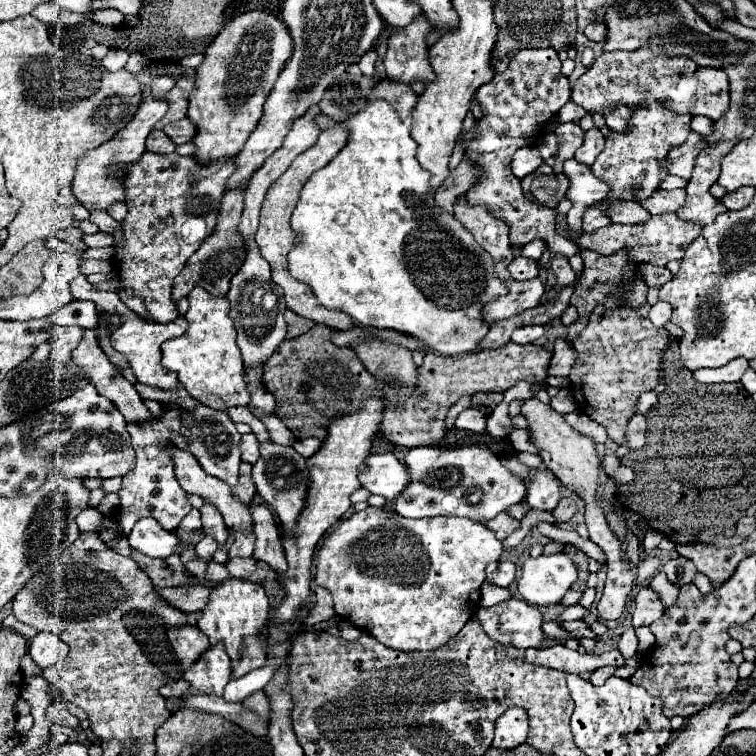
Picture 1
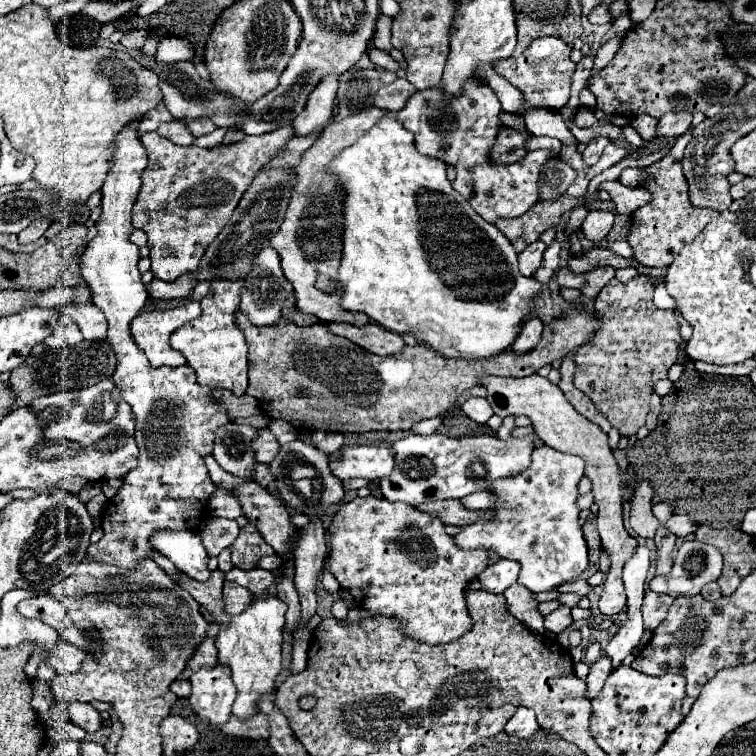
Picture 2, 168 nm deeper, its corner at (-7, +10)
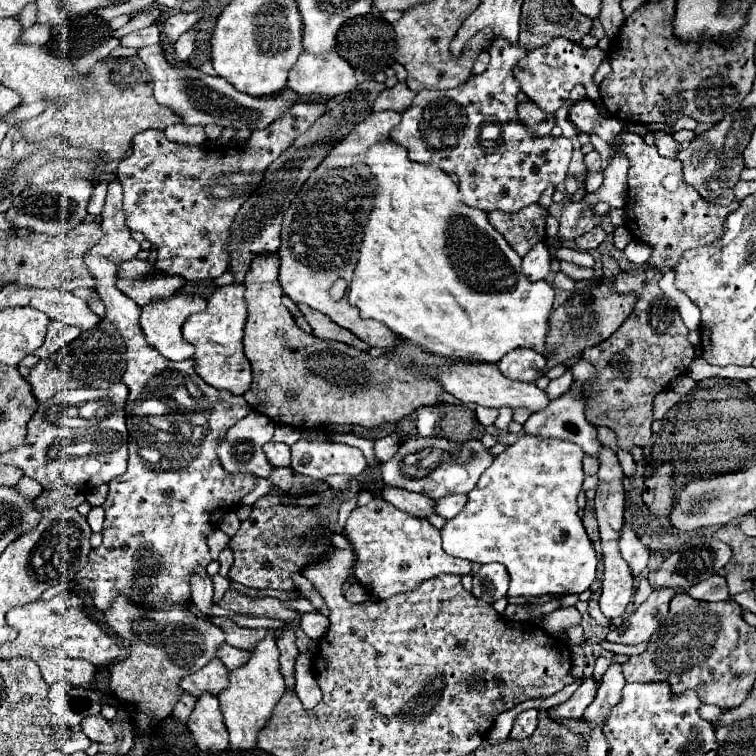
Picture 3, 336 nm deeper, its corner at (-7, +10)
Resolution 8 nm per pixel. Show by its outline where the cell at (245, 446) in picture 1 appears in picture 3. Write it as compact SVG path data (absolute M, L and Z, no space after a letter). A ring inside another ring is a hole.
M268 442L264 444L264 454L272 466L290 466L290 446Z

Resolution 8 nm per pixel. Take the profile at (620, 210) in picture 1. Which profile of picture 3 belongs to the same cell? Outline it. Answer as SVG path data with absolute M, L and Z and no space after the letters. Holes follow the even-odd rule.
M540 204L526 206L514 214L504 214L504 212L496 212L496 210L488 212L490 224L522 256L530 250L530 246L534 246L536 242L542 242L546 238L546 232L544 232L546 216L548 216L548 210L542 208Z

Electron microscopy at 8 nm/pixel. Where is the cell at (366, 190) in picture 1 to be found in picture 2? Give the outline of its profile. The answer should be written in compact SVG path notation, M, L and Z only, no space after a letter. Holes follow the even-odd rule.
M386 112L380 124L338 154L328 172L338 176L346 194L344 252L338 276L344 310L364 312L390 332L412 334L420 344L448 358L490 358L512 346L534 298L542 294L542 284L520 274L514 246L452 188L444 162L416 152L412 132L402 128L394 114Z

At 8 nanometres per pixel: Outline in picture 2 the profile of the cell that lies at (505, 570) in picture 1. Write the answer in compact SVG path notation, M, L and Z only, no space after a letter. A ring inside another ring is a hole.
M496 560L478 576L478 580L482 584L482 590L492 594L502 594L506 588L516 584L518 570L520 566L514 560Z

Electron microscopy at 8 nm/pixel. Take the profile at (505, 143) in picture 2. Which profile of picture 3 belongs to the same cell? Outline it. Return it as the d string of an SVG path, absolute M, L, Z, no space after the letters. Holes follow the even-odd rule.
M534 102L518 104L518 118L528 128L528 132L532 132L534 136L550 134L554 126L554 114L542 112Z

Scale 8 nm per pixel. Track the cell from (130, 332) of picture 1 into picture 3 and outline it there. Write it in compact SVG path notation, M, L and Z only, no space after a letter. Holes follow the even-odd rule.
M174 294L168 300L160 300L160 302L152 302L148 306L142 308L140 314L140 328L148 340L148 344L152 344L152 348L156 348L164 358L168 360L188 360L194 354L194 346L190 346L184 338L182 338L182 324L190 314L196 312L204 312L206 302L200 296L182 296L182 294Z

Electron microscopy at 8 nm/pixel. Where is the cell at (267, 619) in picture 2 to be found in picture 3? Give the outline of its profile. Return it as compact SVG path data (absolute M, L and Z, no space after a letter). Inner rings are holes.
M268 630L266 638L254 644L252 650L248 650L250 658L246 664L242 664L236 670L230 670L228 680L230 686L220 692L220 710L224 716L224 724L230 732L230 748L234 750L252 750L256 748L256 734L258 730L268 722L276 702L282 698L286 686L284 676L280 674L278 664L278 648L276 648L276 636L274 630Z

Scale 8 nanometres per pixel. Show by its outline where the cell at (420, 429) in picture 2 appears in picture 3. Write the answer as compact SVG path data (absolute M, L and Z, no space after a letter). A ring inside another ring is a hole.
M390 434L386 438L380 438L374 442L374 452L376 452L376 458L380 462L386 462L392 454L396 454L398 446L402 444L402 436L396 436L396 434Z

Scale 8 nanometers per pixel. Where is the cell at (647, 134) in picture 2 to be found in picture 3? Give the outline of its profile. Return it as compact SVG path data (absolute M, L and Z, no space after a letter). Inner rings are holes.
M654 132L654 140L656 140L656 148L660 152L660 156L666 158L676 158L678 156L678 142L674 142L674 138L666 132Z

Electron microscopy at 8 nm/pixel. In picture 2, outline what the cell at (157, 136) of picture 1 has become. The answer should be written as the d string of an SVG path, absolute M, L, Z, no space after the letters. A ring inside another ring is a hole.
M172 120L168 124L160 124L158 128L158 134L168 138L170 142L174 144L180 144L180 146L190 146L194 144L194 136L190 134L190 130L186 128L184 122L178 122L178 120Z

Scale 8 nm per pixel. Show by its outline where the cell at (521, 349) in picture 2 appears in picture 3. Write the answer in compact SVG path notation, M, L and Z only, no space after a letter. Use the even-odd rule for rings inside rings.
M514 348L498 364L504 376L520 382L534 382L544 366L544 356L540 356L534 348Z

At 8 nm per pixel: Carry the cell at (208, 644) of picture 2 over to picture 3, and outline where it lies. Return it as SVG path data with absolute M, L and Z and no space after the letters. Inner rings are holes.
M218 658L210 660L202 670L186 676L180 682L180 688L194 694L194 696L200 696L200 692L218 694L226 686L228 686L228 670Z

